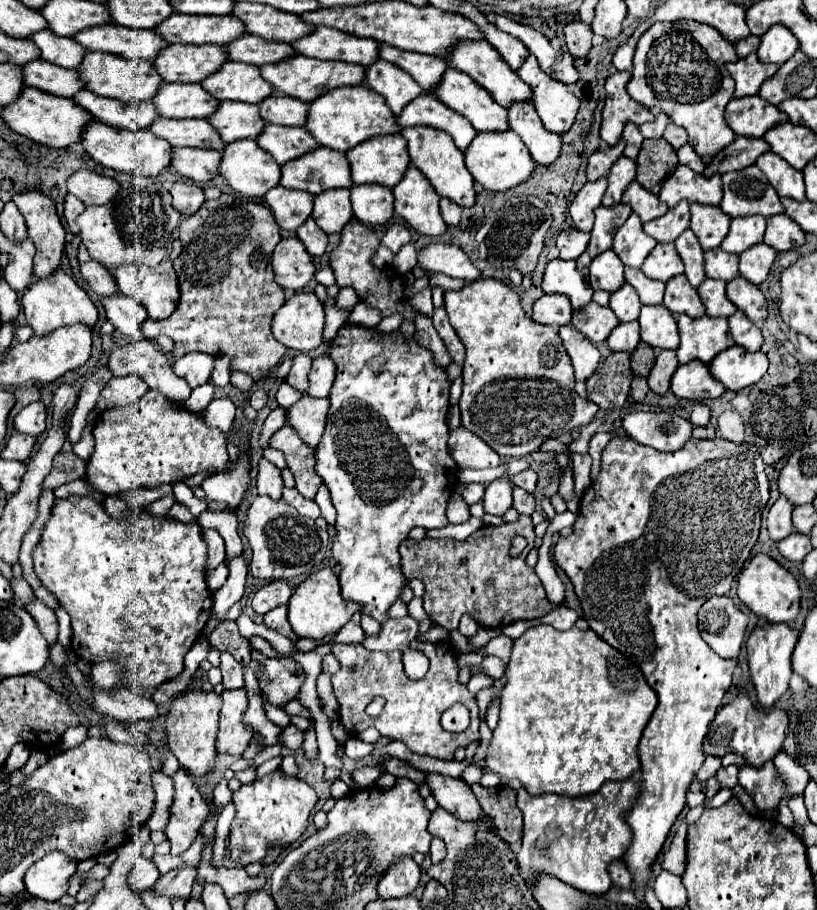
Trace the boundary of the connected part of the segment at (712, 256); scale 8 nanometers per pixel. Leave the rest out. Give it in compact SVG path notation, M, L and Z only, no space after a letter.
M721 249L705 251L705 273L711 279L731 281L739 275L739 257Z

